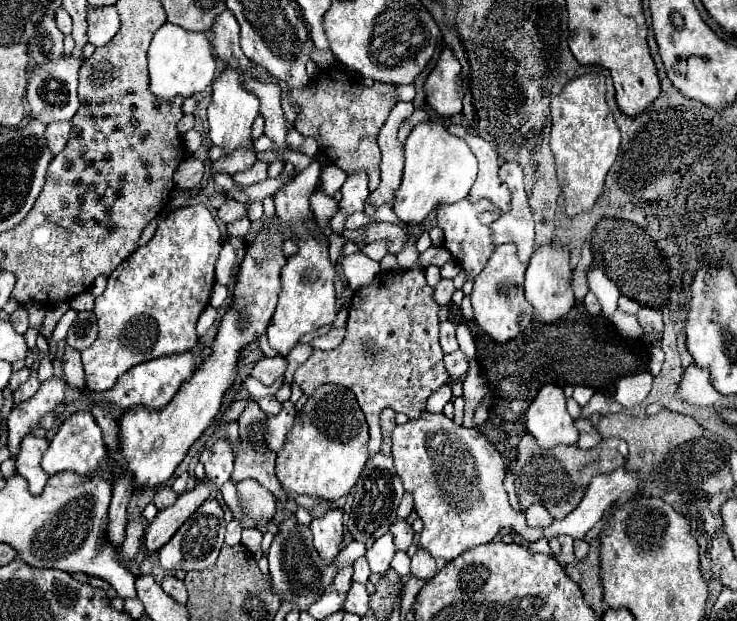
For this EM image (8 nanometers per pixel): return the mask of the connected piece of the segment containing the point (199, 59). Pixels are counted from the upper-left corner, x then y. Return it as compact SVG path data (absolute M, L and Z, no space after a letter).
M165 22L153 36L149 46L149 90L159 100L173 100L175 96L195 96L203 92L215 76L215 58L211 54L211 44L205 32L189 32L181 26Z

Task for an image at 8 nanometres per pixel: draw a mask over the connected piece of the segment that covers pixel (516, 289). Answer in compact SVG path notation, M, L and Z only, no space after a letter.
M503 244L491 254L487 266L473 282L471 302L473 302L475 322L497 344L505 344L507 340L513 340L515 336L525 332L531 324L533 310L525 300L525 292L523 292L525 268L527 264L521 264L515 254L515 244Z

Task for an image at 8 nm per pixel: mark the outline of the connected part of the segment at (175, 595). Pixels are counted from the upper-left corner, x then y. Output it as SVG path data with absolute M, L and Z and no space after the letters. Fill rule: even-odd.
M167 576L167 578L163 578L161 586L163 586L163 590L165 590L173 600L177 600L179 604L185 604L185 602L187 602L187 588L185 588L185 584L183 584L179 578Z

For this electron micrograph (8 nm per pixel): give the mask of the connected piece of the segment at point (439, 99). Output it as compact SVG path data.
M449 48L439 56L437 66L425 80L425 96L427 104L441 116L453 118L461 114L461 98L457 92L457 76L459 76L459 60L453 56Z

